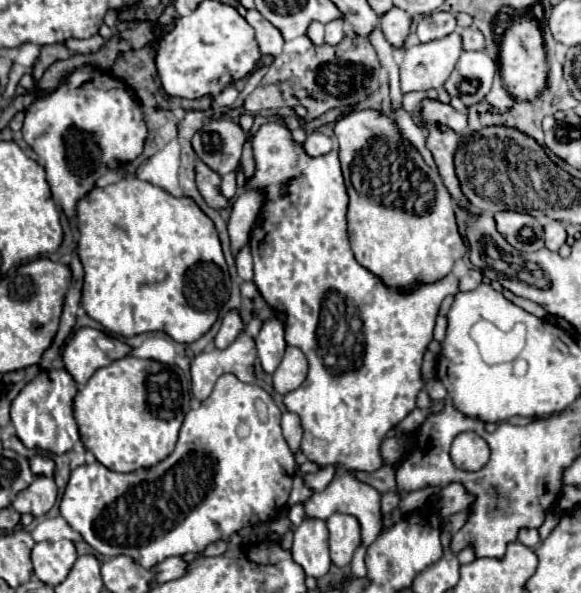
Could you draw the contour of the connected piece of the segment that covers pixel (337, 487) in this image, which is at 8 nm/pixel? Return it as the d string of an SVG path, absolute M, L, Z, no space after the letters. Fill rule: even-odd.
M270 121L270 123L264 123L258 133L252 137L252 145L254 145L254 161L256 161L256 171L254 175L246 181L246 185L250 189L256 189L260 193L264 193L264 201L262 201L262 207L260 207L260 213L258 213L258 221L254 227L252 227L252 233L250 233L250 249L252 249L252 259L254 259L254 285L258 287L260 295L266 299L266 303L272 307L272 309L278 309L282 313L286 313L286 323L284 323L284 331L286 331L286 343L288 345L294 345L294 347L300 347L308 359L308 375L304 379L304 383L296 389L296 391L290 391L284 395L284 405L288 411L300 415L302 419L302 427L304 427L304 435L306 435L306 441L302 437L302 443L300 443L300 449L304 451L304 445L306 445L306 457L314 463L318 463L320 467L326 467L326 465L334 465L336 461L342 465L338 471L336 471L336 477L334 481L320 493L314 493L306 503L304 503L304 509L306 509L306 517L318 517L318 519L326 519L330 517L334 511L338 513L348 513L348 515L354 515L360 525L362 525L362 545L360 549L354 553L354 559L352 559L351 571L355 577L365 577L367 575L366 565L364 565L364 553L366 553L366 547L378 537L380 529L382 529L382 511L380 511L380 493L354 479L350 471L376 471L384 465L382 461L382 455L380 455L380 445L386 437L386 433L396 427L408 413L412 413L416 409L416 395L418 391L424 387L422 379L420 379L420 365L422 365L422 355L424 351L428 349L428 343L432 341L432 331L434 331L434 323L436 323L436 315L438 315L438 307L442 303L442 299L448 295L448 293L458 293L458 279L454 277L454 273L448 273L446 277L442 277L440 281L434 281L434 283L418 283L412 291L402 291L402 289L392 289L392 287L386 287L382 283L382 279L378 279L372 271L368 271L366 267L362 267L354 255L352 255L352 249L348 245L348 237L346 237L346 207L348 207L348 195L346 195L346 189L344 189L344 179L342 179L342 171L340 171L340 161L338 161L338 151L330 151L326 155L320 155L320 157L310 157L304 147L300 143L296 143L292 139L292 133L290 129L286 129L286 125L282 123L276 123L276 121ZM280 177L290 177L288 183L280 183Z

